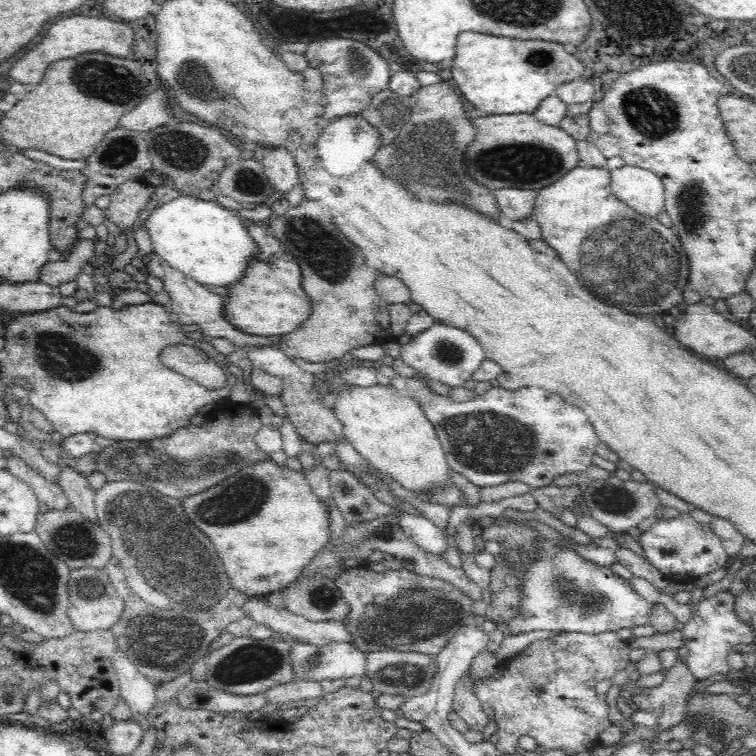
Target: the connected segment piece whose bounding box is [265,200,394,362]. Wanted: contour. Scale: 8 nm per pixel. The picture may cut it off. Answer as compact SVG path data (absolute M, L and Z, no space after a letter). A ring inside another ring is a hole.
M303 200L300 206L290 207L286 214L278 216L275 220L268 220L265 225L272 236L282 241L296 256L302 268L302 286L304 292L310 296L312 305L308 319L302 322L296 331L278 336L278 346L286 355L308 362L330 362L334 358L343 357L347 352L350 353L352 349L371 344L383 345L394 338L389 327L389 304L378 296L373 287L377 271L366 265L362 252L336 229L330 216L323 212L320 202Z

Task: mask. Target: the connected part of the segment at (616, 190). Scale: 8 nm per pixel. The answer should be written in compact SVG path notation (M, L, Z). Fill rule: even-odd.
M625 165L610 171L614 197L631 210L655 218L664 209L662 179L651 170Z

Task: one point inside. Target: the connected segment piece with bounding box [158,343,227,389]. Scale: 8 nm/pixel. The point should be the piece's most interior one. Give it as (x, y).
(197, 364)

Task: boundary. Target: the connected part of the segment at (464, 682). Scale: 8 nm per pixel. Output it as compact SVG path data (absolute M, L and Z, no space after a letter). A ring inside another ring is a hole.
M468 670L455 687L452 709L466 722L469 731L482 733L491 722L483 712L482 702L476 695L476 684L484 680L488 678L476 678Z

